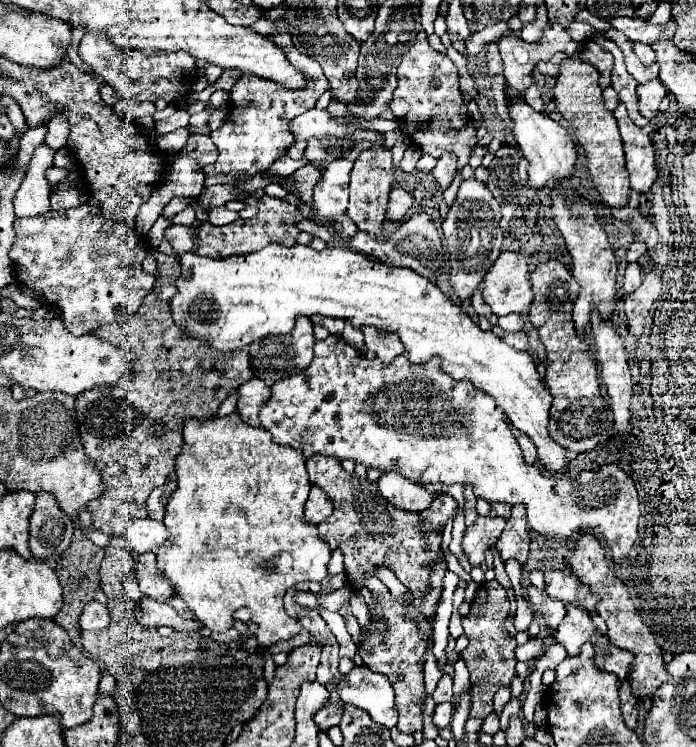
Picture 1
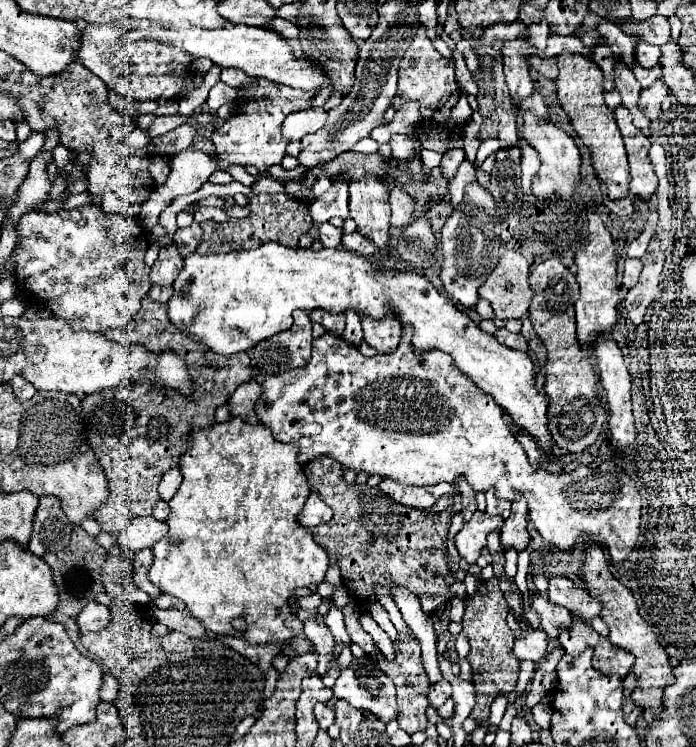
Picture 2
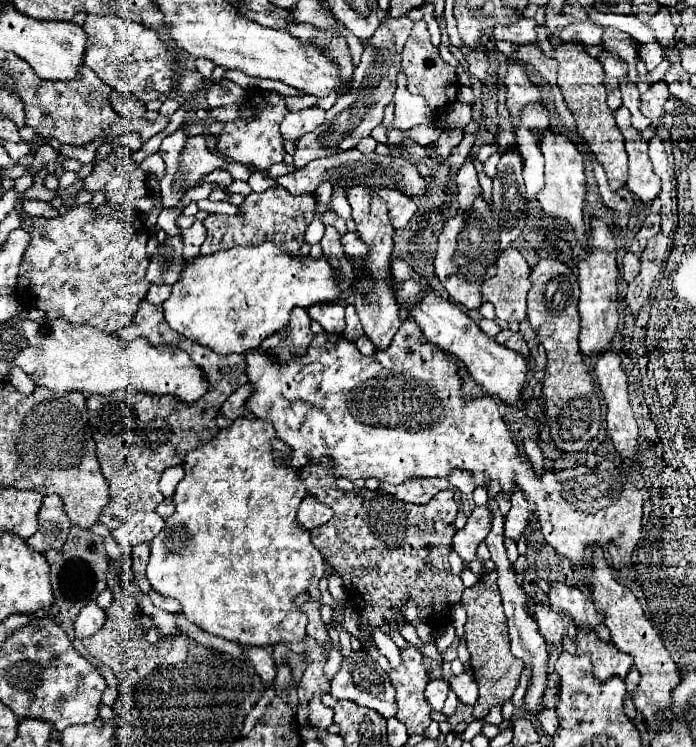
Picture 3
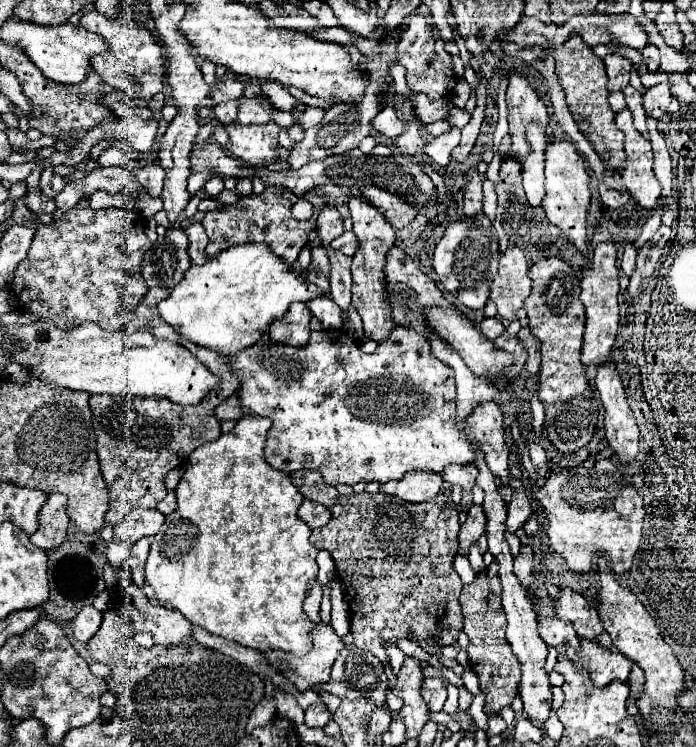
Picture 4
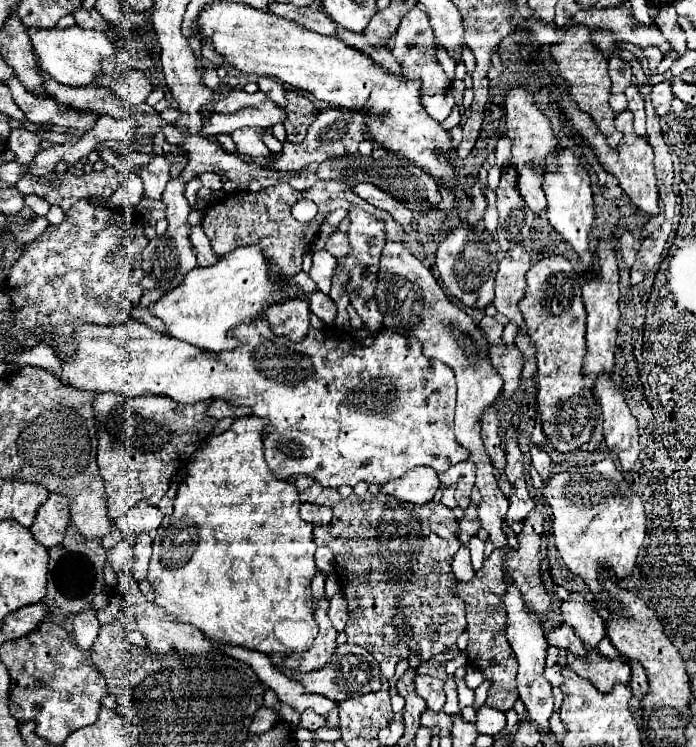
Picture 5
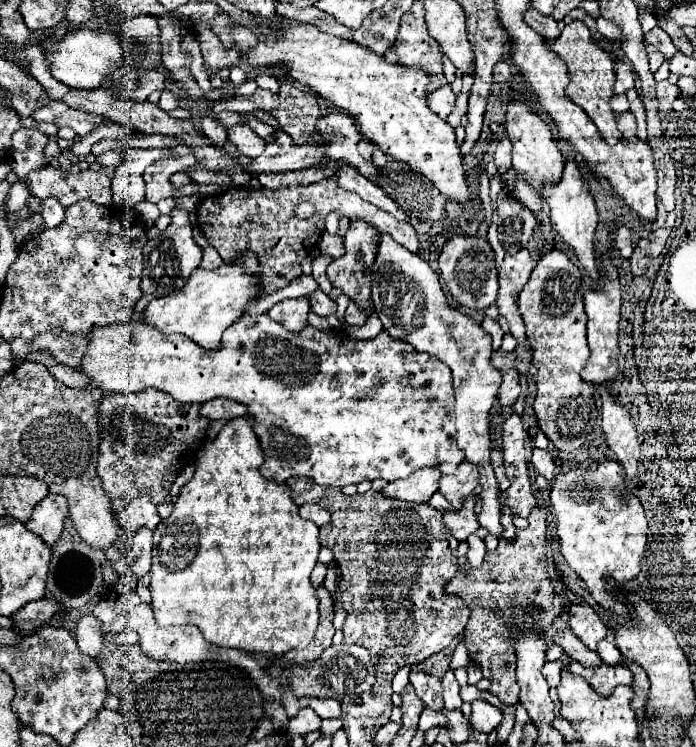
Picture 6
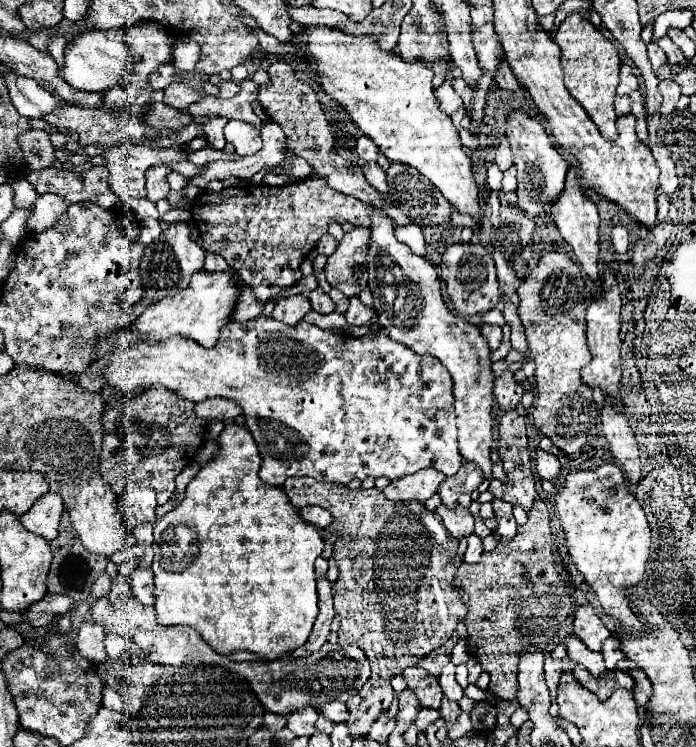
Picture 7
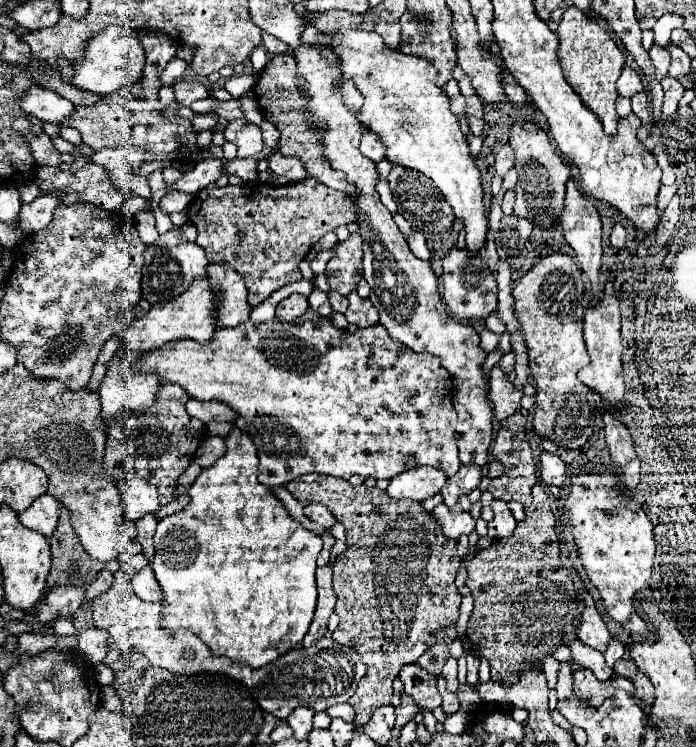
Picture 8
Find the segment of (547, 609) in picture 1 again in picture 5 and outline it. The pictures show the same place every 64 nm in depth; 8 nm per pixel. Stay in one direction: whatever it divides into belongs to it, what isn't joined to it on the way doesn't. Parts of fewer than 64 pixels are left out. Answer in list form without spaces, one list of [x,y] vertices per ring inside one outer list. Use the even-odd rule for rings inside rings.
[[[560,624],[560,626],[552,628],[552,630],[546,634],[546,640],[548,640],[550,646],[562,648],[562,650],[570,650],[570,652],[576,654],[578,658],[584,658],[584,654],[588,652],[588,648],[580,642],[580,638],[574,634],[572,626],[568,626],[568,624]]]

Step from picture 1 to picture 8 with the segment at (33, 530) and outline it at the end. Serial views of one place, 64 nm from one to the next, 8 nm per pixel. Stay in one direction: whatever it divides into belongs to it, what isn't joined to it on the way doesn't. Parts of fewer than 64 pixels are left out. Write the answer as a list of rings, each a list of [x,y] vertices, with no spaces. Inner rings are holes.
[[[44,494],[44,496],[38,496],[32,502],[32,506],[28,510],[24,510],[18,518],[26,528],[36,530],[36,532],[44,534],[46,538],[50,538],[52,532],[56,530],[56,524],[58,524],[60,506],[62,504],[54,496]]]

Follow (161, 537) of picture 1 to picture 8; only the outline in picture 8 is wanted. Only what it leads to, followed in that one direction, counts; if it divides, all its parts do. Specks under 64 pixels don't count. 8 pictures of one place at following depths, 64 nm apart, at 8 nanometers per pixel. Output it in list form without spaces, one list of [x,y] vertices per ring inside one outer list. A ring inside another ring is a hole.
[[[128,478],[118,482],[118,490],[122,494],[124,518],[128,522],[138,522],[146,514],[154,514],[160,506],[156,486],[144,482],[142,478]]]

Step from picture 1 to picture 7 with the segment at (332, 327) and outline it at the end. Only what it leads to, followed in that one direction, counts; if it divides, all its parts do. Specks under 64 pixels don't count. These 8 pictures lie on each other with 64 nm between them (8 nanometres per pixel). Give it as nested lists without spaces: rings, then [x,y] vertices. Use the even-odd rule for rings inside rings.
[[[316,288],[308,294],[308,300],[312,304],[312,310],[316,310],[318,314],[330,314],[336,310],[336,304],[330,300],[330,296],[326,292],[322,292],[322,288]]]

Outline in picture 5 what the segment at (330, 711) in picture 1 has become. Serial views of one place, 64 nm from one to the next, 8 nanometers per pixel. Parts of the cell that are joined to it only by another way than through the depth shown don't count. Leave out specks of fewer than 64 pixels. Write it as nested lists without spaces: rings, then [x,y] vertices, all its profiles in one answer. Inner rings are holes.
[[[304,710],[302,718],[300,718],[300,726],[306,728],[306,730],[318,730],[324,722],[326,722],[326,718],[316,714],[314,710]]]

